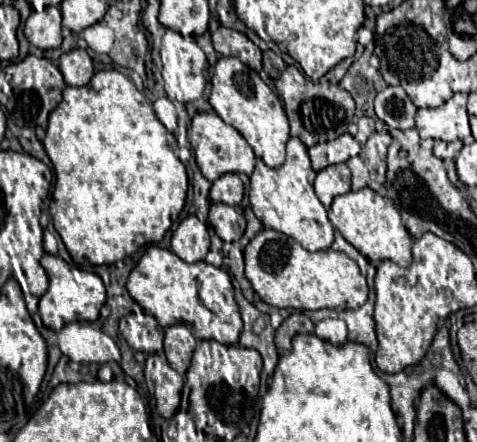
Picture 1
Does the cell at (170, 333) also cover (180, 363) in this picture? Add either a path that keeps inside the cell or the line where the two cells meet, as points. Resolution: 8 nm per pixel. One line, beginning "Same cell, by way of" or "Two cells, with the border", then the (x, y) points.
Same cell, by way of (176, 358)

